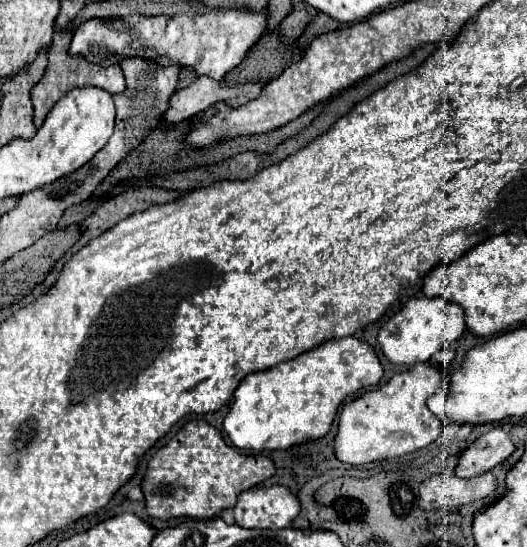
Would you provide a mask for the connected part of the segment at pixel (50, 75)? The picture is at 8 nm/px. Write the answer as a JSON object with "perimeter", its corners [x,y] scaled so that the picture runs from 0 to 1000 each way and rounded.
{"perimeter":[[[112,59],[112,66],[101,69],[101,80],[93,88],[93,117],[85,128],[82,146],[63,161],[59,168],[59,183],[63,183],[63,223],[70,234],[78,234],[85,212],[93,208],[93,201],[108,190],[108,183],[116,183],[127,168],[154,161],[154,157],[184,157],[203,165],[207,172],[230,172],[237,165],[237,139],[230,132],[226,121],[184,121],[184,117],[169,117],[165,110],[154,110],[154,102],[131,102],[131,80],[135,80],[135,62],[131,59]]]}

